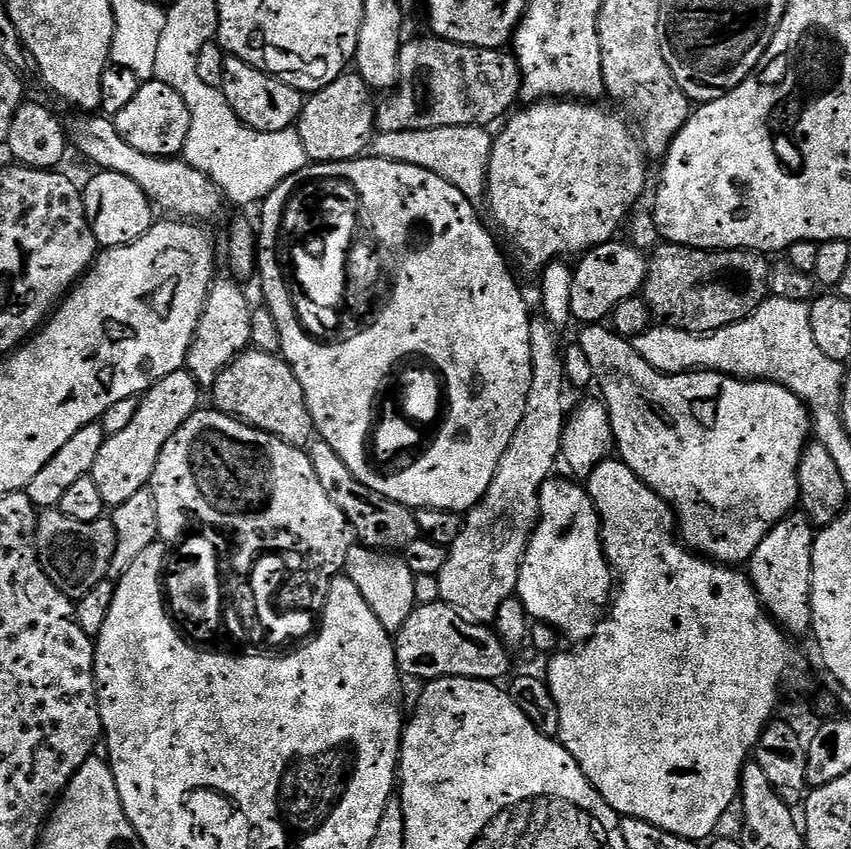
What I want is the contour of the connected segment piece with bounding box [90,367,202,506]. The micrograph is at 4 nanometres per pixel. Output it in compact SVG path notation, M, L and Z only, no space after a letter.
M182 367L174 374L166 374L153 388L139 397L140 405L126 430L118 430L118 434L107 437L98 450L98 458L94 462L90 475L102 493L102 502L106 506L115 506L127 502L138 490L149 487L152 483L154 466L158 466L158 454L162 454L162 446L178 434L178 426L186 422L201 407L202 389L199 382Z

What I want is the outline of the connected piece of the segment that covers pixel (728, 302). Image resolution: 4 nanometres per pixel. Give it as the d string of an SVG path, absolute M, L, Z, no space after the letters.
M660 242L648 256L648 273L644 279L642 295L652 311L653 321L666 322L667 327L681 328L683 332L711 334L742 322L756 313L758 306L769 299L768 283L771 273L769 257L763 252L709 250Z

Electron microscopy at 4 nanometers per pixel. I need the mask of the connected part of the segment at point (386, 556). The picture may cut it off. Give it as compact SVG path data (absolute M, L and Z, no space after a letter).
M354 546L346 554L343 575L348 576L358 590L362 590L362 598L366 598L370 610L374 610L376 622L381 623L389 634L399 632L406 618L410 618L412 611L418 607L414 594L417 576L410 566L406 566L403 555Z

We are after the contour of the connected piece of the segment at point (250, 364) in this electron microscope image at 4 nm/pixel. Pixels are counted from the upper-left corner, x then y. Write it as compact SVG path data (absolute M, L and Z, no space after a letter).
M249 347L218 374L210 389L211 407L224 412L236 420L249 424L251 428L274 434L295 448L307 449L314 439L314 429L310 410L306 406L306 394L302 394L302 382L283 355L266 354L262 350Z

